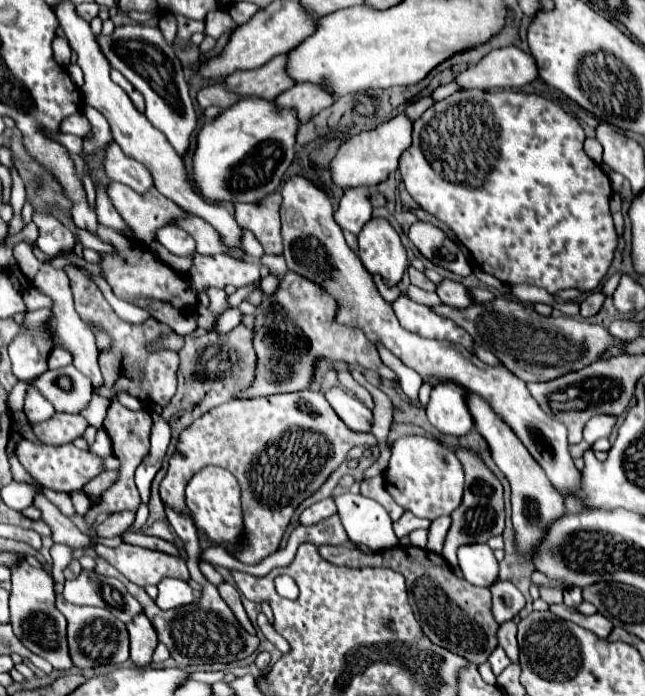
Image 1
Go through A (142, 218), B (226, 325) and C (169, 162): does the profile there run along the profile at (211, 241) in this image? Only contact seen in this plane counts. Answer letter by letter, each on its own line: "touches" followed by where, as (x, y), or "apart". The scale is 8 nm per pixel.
A: touches (181, 218)
B: apart
C: touches (215, 230)

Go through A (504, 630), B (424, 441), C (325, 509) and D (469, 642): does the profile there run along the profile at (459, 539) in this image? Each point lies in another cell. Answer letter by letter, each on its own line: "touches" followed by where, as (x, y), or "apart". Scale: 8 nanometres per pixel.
A: apart
B: touches (464, 479)
C: apart
D: touches (446, 561)

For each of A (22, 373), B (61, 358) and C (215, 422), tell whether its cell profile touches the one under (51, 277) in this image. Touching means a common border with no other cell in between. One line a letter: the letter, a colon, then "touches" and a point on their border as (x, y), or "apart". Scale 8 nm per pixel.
A: touches (49, 328)
B: touches (66, 350)
C: apart

